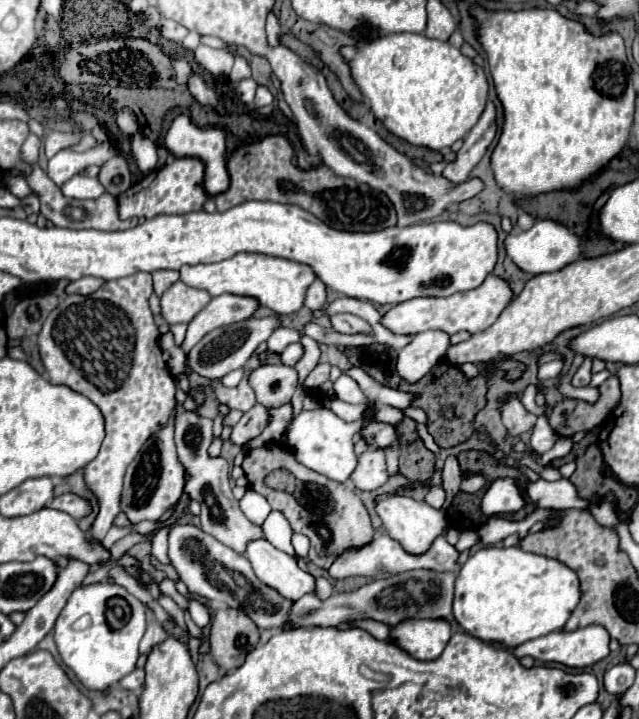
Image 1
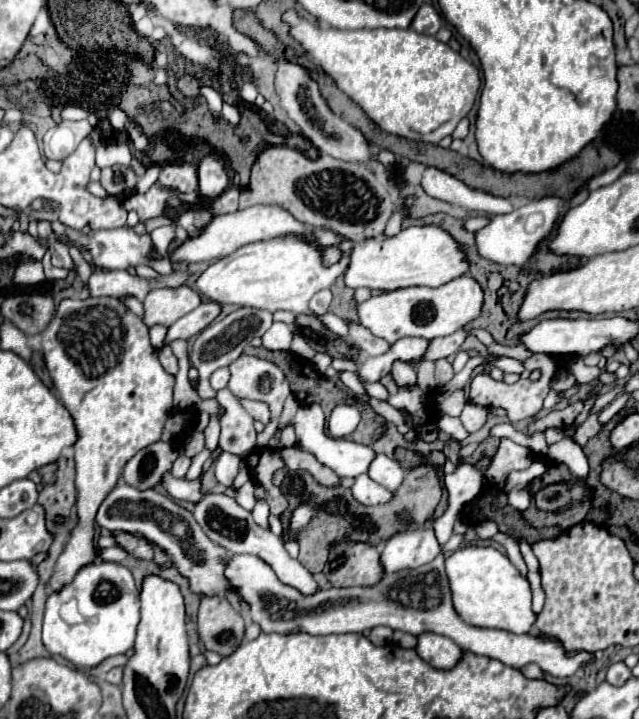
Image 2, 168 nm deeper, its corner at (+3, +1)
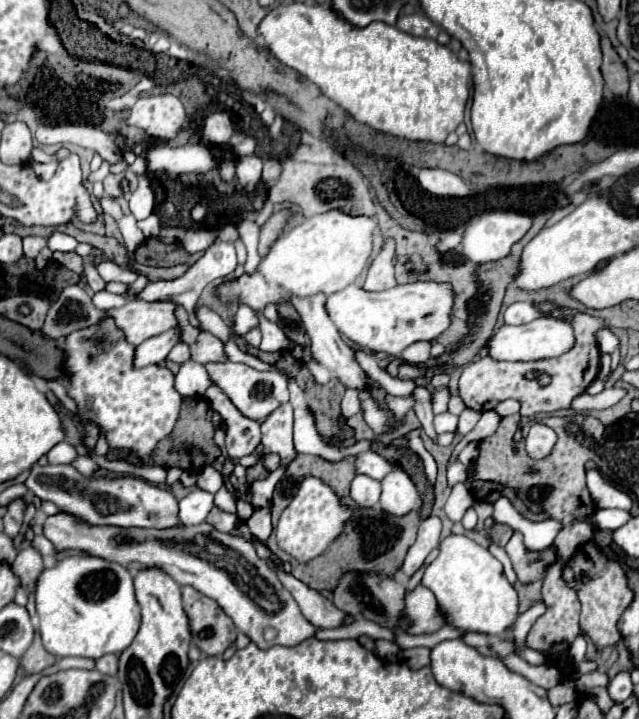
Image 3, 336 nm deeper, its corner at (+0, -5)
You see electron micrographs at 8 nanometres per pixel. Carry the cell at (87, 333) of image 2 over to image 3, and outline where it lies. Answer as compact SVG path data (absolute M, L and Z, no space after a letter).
M111 320L67 336L65 352L67 372L71 372L67 390L77 402L79 418L87 422L85 446L93 450L103 432L111 448L129 448L139 452L139 456L147 456L163 436L171 434L181 406L181 394L173 388L175 376L165 366L147 366L141 370L131 368L135 346L129 346L123 340L123 334L111 324Z

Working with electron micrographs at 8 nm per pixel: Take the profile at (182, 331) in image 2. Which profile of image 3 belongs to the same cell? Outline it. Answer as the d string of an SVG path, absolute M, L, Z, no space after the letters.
M171 328L163 334L151 336L139 346L135 346L135 356L133 356L133 368L143 368L149 364L161 364L169 350L179 342L179 330Z

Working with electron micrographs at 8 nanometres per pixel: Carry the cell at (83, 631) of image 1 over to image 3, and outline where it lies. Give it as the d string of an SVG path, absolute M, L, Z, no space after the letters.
M81 554L65 556L53 568L41 572L35 606L43 646L55 656L99 658L103 654L119 654L135 638L141 620L133 592L133 576L127 568Z

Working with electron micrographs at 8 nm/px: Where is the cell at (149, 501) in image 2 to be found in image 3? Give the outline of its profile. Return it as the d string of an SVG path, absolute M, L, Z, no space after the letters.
M33 464L29 470L29 476L25 480L25 486L39 498L39 500L49 500L53 502L59 510L71 512L79 516L81 520L89 524L115 524L121 528L171 528L179 524L175 520L175 496L169 492L165 486L155 486L151 482L145 482L143 478L135 476L121 476L121 478L109 478L109 476L83 476L77 472L71 464Z

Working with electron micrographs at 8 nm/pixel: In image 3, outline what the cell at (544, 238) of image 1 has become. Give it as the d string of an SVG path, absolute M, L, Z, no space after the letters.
M487 212L481 216L475 216L465 228L463 228L463 240L461 240L461 254L467 256L475 264L493 262L499 258L505 258L511 250L511 244L515 244L523 234L531 228L531 216L517 214L517 212Z

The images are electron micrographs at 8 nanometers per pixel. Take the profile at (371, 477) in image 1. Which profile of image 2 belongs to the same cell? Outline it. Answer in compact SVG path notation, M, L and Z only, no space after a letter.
M376 454L376 458L372 460L372 464L368 468L368 476L374 482L386 486L388 490L396 490L404 480L404 470L396 460L392 460L384 454Z

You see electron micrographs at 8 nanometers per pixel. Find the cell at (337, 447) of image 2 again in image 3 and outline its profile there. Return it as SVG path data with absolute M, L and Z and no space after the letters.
M369 450L369 452L363 452L357 456L357 472L367 474L375 480L383 480L391 472L391 468L393 466L383 456L379 456L377 452Z

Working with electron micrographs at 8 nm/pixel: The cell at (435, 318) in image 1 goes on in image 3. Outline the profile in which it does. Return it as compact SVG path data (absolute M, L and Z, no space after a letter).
M413 282L383 292L367 292L349 284L345 290L329 294L325 308L337 330L361 350L399 356L409 344L419 340L431 342L447 330L453 308L453 292L449 284L435 282Z

